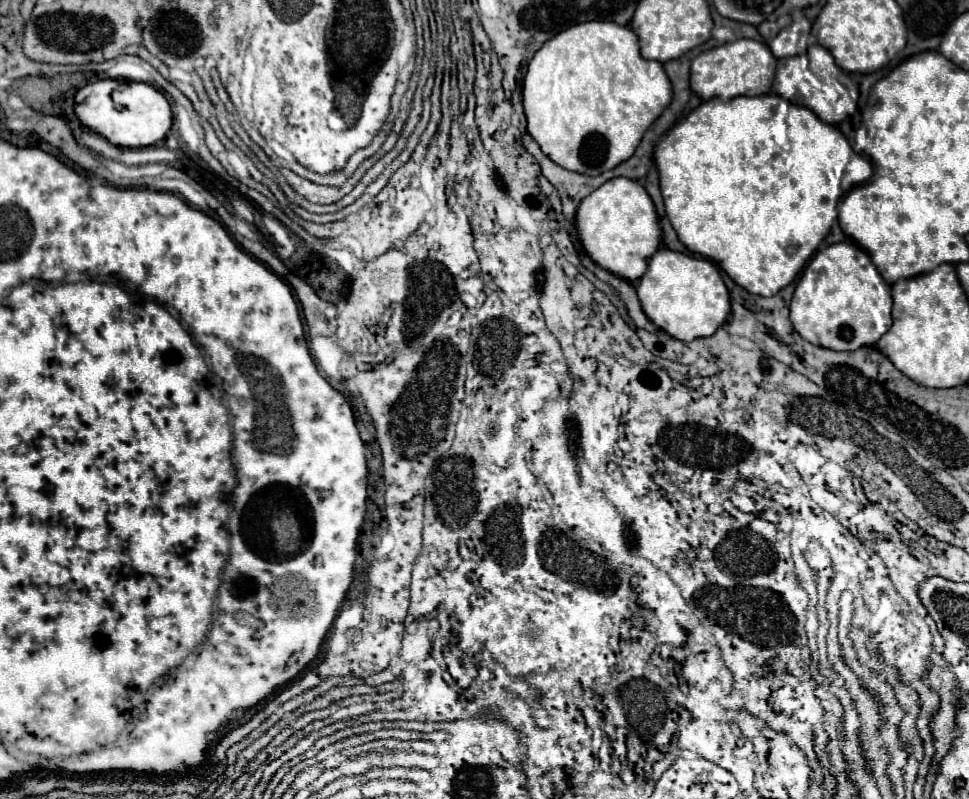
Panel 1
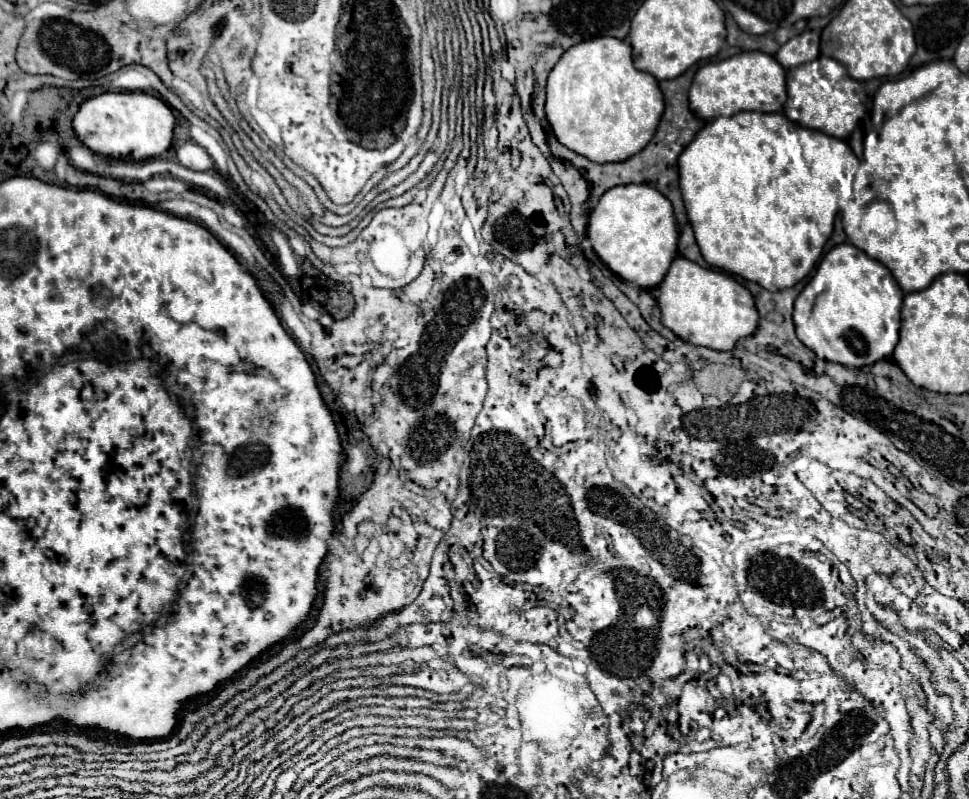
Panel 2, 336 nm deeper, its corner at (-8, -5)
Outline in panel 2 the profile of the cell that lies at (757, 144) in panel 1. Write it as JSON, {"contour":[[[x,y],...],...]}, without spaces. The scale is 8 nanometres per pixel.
{"contour":[[[740,111],[740,113],[732,115],[732,117],[718,117],[718,119],[714,119],[712,123],[708,123],[696,135],[696,139],[684,149],[684,153],[678,159],[680,189],[682,189],[682,197],[684,197],[684,205],[686,205],[686,211],[688,211],[688,219],[692,223],[698,247],[702,251],[702,257],[712,267],[728,271],[728,273],[734,273],[734,275],[740,275],[740,277],[744,277],[748,281],[754,281],[754,283],[762,285],[768,291],[780,291],[780,289],[788,289],[788,287],[796,285],[798,281],[802,281],[814,269],[818,257],[822,255],[824,243],[832,235],[835,219],[837,217],[841,219],[842,215],[836,215],[838,209],[840,209],[840,205],[838,205],[838,201],[840,201],[840,187],[846,187],[846,199],[850,199],[852,197],[848,193],[850,191],[850,181],[852,181],[858,165],[860,165],[860,161],[854,157],[852,149],[844,141],[840,141],[836,137],[830,137],[830,135],[824,135],[822,131],[808,129],[808,127],[802,127],[798,123],[792,123],[782,113]]]}

